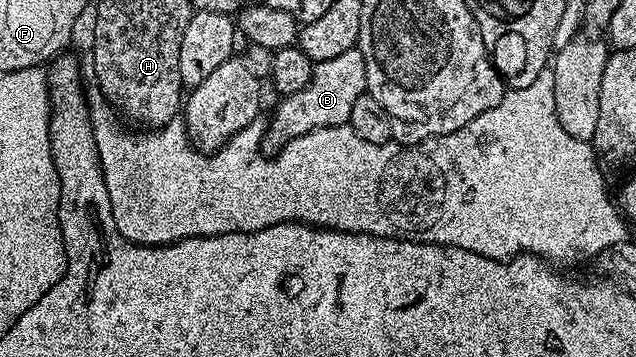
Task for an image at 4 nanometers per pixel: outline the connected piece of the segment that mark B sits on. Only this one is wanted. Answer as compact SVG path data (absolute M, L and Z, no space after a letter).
M356 49L314 64L312 81L308 81L300 93L283 95L277 100L278 108L266 123L265 146L270 149L280 148L288 141L318 127L347 126L352 117L352 105L356 105L356 97L364 94L367 94L364 57Z

